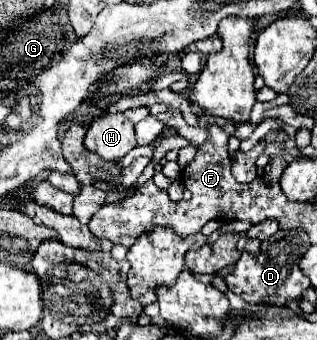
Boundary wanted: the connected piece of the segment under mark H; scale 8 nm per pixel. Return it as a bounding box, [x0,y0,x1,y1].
[83,114,137,162]

